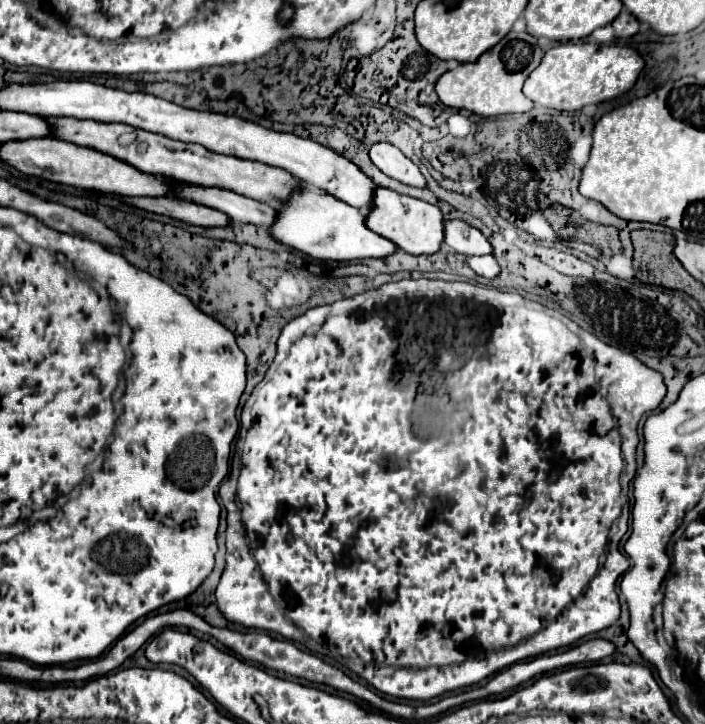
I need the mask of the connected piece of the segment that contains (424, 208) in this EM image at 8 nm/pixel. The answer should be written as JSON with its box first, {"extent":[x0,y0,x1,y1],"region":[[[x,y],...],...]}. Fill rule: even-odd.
{"extent":[366,187,444,255],"region":[[[378,187],[374,191],[374,205],[370,207],[366,215],[366,227],[374,233],[394,241],[398,249],[410,253],[410,255],[424,255],[424,253],[436,253],[444,241],[442,233],[442,213],[438,207],[424,203],[420,199],[402,195],[392,189]]]}

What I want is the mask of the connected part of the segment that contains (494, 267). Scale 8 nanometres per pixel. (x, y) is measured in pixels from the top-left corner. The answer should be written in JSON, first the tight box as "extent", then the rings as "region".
{"extent":[466,255,500,279],"region":[[[486,255],[486,257],[468,257],[466,263],[480,277],[492,279],[492,277],[496,277],[500,273],[500,267],[498,267],[498,263],[494,261],[492,255]]]}

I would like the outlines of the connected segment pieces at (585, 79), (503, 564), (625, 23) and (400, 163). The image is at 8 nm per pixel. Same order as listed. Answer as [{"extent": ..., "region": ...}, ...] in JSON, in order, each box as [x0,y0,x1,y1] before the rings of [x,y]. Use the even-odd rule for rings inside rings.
[{"extent":[524,43,644,111],"region":[[[564,43],[546,51],[542,63],[524,83],[524,95],[536,105],[558,111],[580,111],[588,103],[610,101],[630,91],[644,69],[640,53],[626,45],[596,43]]]},{"extent":[216,279,666,701],"region":[[[406,279],[406,281],[382,285],[378,289],[370,289],[366,293],[362,293],[362,295],[356,295],[356,297],[350,297],[350,299],[342,299],[342,301],[336,301],[332,305],[312,307],[304,315],[292,319],[288,323],[288,327],[282,329],[277,340],[277,352],[274,361],[263,380],[255,387],[256,401],[252,405],[252,427],[248,429],[246,439],[244,439],[242,469],[238,467],[238,461],[234,461],[234,465],[230,469],[230,475],[226,477],[226,481],[220,487],[220,499],[222,499],[222,503],[224,503],[226,511],[228,511],[228,517],[226,517],[228,527],[226,527],[226,533],[224,533],[226,535],[226,569],[224,569],[224,573],[220,577],[220,583],[218,583],[218,589],[216,589],[216,601],[218,601],[218,609],[224,613],[224,617],[228,621],[234,621],[234,623],[240,623],[240,625],[246,625],[246,627],[254,627],[254,629],[274,631],[274,633],[280,633],[286,639],[292,639],[292,641],[306,643],[306,639],[308,639],[316,647],[312,651],[316,651],[320,655],[326,655],[326,657],[332,657],[340,665],[346,665],[348,669],[352,669],[356,675],[366,679],[378,691],[382,691],[386,695],[392,695],[392,697],[400,697],[400,699],[428,701],[428,699],[438,697],[442,693],[474,685],[474,683],[490,677],[492,673],[496,673],[496,671],[500,671],[504,667],[510,667],[510,665],[514,665],[518,661],[524,661],[528,657],[536,657],[536,655],[554,651],[558,647],[572,645],[572,643],[576,643],[578,639],[582,639],[582,637],[586,637],[590,633],[598,633],[598,631],[610,627],[620,617],[616,581],[630,567],[628,559],[620,553],[620,547],[618,547],[622,535],[626,533],[626,525],[618,527],[618,531],[614,533],[614,539],[608,539],[608,535],[610,535],[612,523],[620,517],[620,511],[622,511],[622,499],[620,499],[622,457],[624,457],[626,469],[636,469],[636,447],[638,447],[636,429],[638,429],[638,421],[642,419],[644,413],[654,411],[662,403],[662,399],[666,395],[666,385],[664,385],[662,375],[658,371],[646,367],[634,355],[624,353],[620,349],[612,349],[610,345],[602,343],[600,339],[590,337],[588,345],[594,351],[594,357],[596,357],[596,361],[594,361],[594,357],[582,353],[582,345],[580,345],[578,335],[572,333],[560,319],[556,319],[552,315],[546,315],[544,311],[534,311],[534,309],[528,309],[528,307],[502,305],[500,297],[506,299],[506,293],[500,295],[500,291],[494,289],[494,287],[478,287],[478,285],[472,285],[472,283],[446,283],[446,281],[432,281],[432,279]],[[462,335],[480,337],[480,343],[472,341],[472,345],[470,345],[470,339],[466,339],[464,343],[458,343],[458,347],[456,347],[456,339],[458,341],[464,339]],[[596,375],[600,377],[600,383],[608,389],[608,401],[600,393],[600,387],[596,383]]]},{"extent":[612,11,638,37],"region":[[[622,11],[614,21],[612,27],[616,31],[616,37],[632,37],[638,33],[638,19],[634,15],[630,15],[628,11]]]},{"extent":[370,143,426,187],"region":[[[374,143],[370,147],[370,159],[382,173],[386,173],[396,181],[414,187],[426,187],[426,179],[422,177],[420,169],[394,145]]]}]

